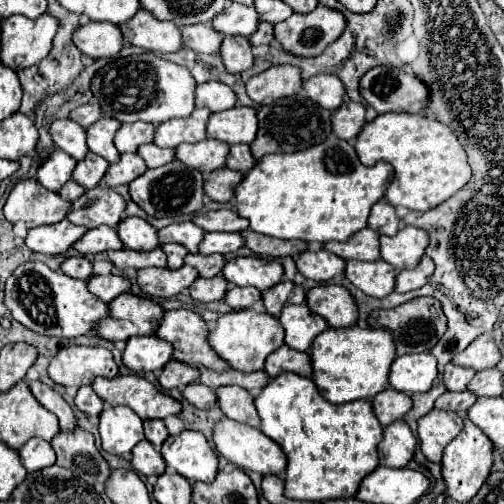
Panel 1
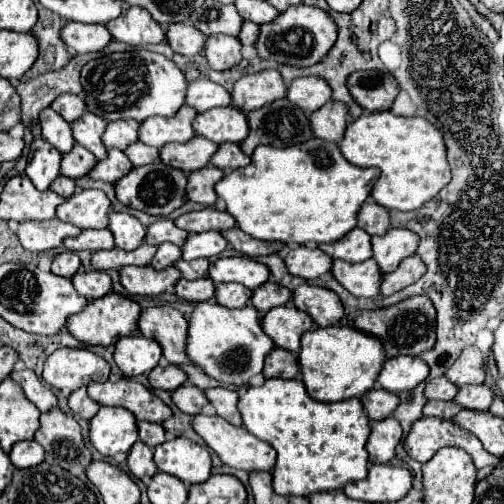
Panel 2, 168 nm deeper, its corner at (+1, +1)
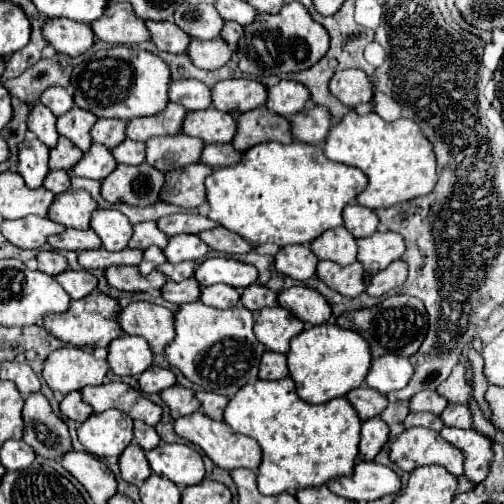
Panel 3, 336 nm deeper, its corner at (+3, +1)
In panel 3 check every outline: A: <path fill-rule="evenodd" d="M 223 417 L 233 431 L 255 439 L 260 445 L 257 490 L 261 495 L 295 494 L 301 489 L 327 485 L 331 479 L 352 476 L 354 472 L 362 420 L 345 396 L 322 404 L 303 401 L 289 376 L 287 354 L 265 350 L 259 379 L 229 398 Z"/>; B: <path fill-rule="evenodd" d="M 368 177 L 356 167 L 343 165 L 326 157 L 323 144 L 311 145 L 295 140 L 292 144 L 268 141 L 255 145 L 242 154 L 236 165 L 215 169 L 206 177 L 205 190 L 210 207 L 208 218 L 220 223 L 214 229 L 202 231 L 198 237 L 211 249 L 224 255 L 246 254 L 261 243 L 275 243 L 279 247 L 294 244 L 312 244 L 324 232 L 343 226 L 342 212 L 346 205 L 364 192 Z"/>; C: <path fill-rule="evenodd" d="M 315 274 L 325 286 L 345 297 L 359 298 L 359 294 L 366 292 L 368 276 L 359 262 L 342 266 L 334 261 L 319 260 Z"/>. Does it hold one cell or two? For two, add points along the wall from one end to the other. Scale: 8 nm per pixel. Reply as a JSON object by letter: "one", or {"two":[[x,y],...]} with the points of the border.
{"A":{"two":[[288,376],[278,379],[259,378]]},"B":{"two":[[220,226],[233,230],[254,246]]},"C":"one"}

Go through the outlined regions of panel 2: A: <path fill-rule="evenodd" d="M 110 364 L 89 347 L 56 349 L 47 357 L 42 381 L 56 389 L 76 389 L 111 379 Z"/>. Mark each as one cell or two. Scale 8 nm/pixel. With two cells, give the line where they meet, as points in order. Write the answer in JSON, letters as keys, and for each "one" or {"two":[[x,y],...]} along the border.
{"A":"one"}

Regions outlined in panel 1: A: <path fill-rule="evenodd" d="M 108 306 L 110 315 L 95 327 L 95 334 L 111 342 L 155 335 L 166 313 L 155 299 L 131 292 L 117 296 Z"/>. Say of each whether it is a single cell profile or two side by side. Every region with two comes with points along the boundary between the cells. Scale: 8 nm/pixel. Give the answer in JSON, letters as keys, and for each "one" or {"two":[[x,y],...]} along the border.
{"A":"one"}

